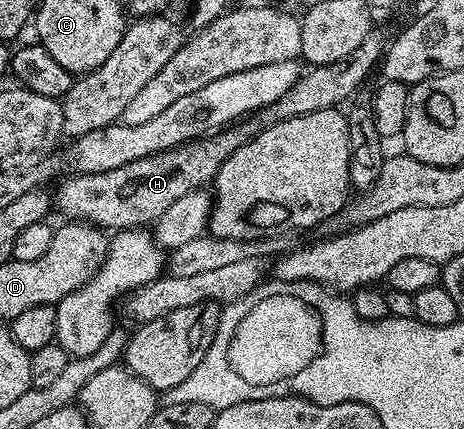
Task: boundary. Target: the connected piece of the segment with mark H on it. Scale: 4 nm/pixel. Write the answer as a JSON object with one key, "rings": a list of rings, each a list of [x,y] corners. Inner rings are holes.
{"rings":[[[378,25],[371,26],[368,37],[348,57],[340,61],[332,61],[332,65],[310,67],[272,105],[257,112],[245,121],[239,121],[217,133],[211,133],[201,139],[183,143],[181,147],[173,147],[171,151],[161,151],[148,157],[140,157],[140,161],[132,161],[128,165],[120,165],[120,169],[112,169],[108,173],[75,174],[63,178],[57,184],[58,192],[53,192],[52,203],[58,211],[70,221],[89,223],[103,229],[142,229],[153,224],[170,208],[184,193],[205,188],[213,184],[216,173],[240,145],[253,139],[264,127],[279,123],[292,117],[300,117],[308,113],[316,113],[329,107],[341,108],[345,99],[350,99],[362,87],[362,82],[370,75],[370,70],[381,64],[387,46],[392,38],[391,32],[386,32]]]}

